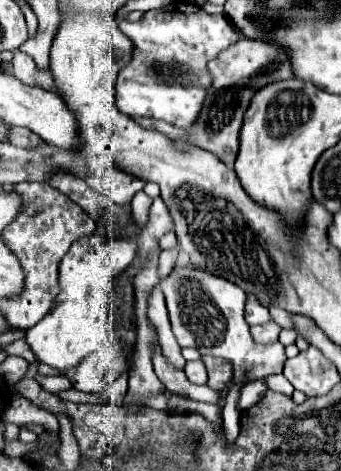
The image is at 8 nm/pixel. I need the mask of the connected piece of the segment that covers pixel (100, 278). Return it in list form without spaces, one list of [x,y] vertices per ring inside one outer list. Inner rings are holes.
[[[93,233],[71,245],[59,265],[61,293],[55,299],[51,313],[47,313],[35,327],[27,329],[25,335],[25,341],[39,363],[49,365],[63,375],[95,351],[99,339],[107,335],[107,305],[115,275],[135,259],[137,250],[135,241],[113,243],[101,233]]]

